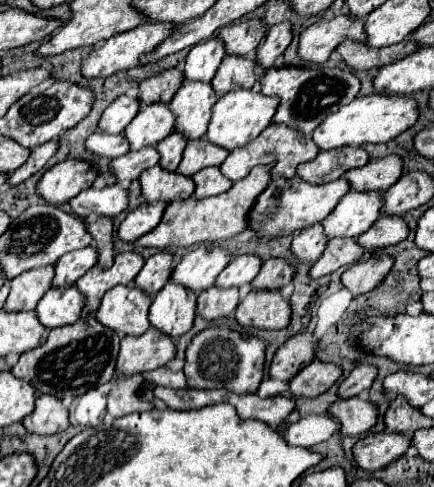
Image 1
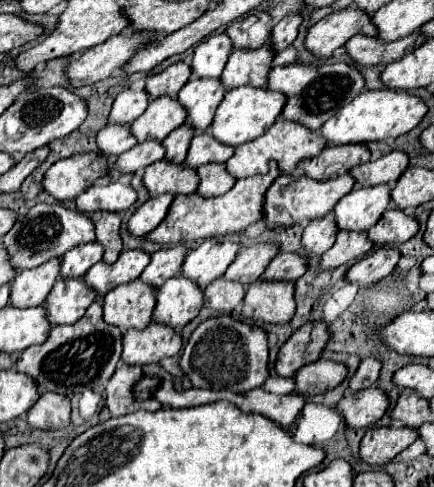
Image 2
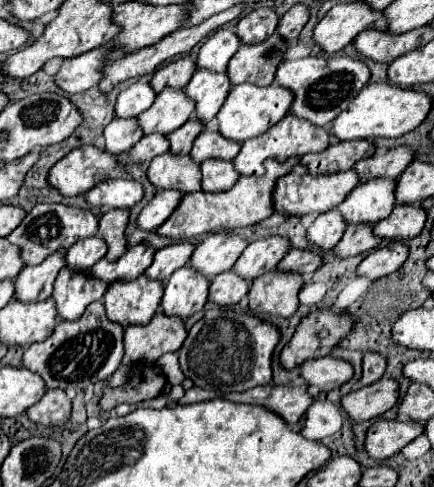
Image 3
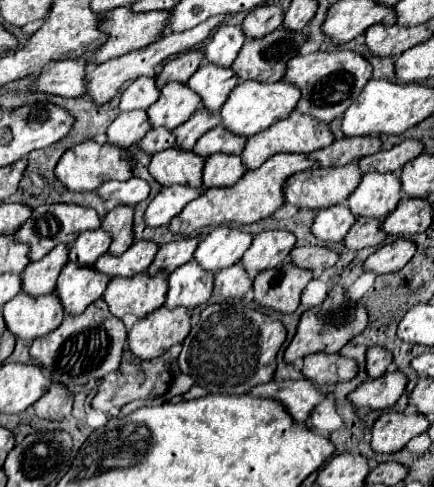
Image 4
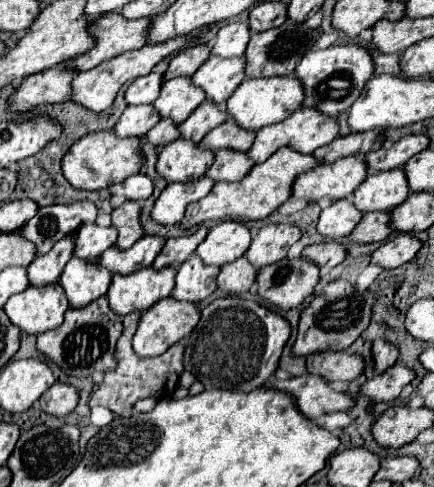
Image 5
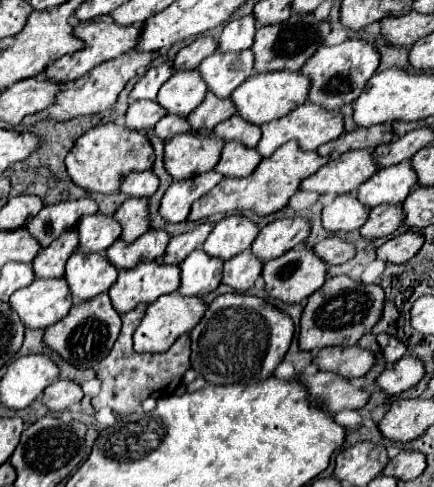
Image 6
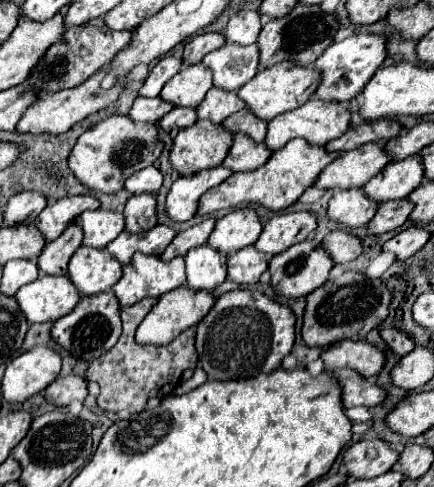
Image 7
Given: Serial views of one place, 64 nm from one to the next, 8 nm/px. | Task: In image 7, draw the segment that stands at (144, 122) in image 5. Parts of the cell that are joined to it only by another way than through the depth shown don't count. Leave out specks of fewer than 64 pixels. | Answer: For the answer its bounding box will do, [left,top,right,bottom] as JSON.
[130,98,172,124]

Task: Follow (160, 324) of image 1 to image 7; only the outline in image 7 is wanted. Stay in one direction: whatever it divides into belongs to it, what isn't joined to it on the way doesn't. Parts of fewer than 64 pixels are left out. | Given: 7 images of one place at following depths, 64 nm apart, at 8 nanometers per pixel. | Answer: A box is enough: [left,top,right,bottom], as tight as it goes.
[184,244,226,292]

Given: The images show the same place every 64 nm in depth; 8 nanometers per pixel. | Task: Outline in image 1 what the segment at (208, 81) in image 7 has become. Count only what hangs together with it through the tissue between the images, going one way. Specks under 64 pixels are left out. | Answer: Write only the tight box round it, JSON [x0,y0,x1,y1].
[124,104,174,150]

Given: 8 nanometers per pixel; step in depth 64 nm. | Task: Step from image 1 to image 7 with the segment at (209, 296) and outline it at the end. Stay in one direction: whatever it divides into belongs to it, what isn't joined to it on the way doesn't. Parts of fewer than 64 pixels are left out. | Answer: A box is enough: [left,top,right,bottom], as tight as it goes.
[228,246,268,286]

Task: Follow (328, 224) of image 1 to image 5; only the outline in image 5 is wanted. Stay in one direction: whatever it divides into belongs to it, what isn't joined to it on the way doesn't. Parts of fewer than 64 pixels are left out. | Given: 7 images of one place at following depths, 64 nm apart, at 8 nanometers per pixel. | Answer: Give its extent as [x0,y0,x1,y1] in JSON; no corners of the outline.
[352,168,408,214]

